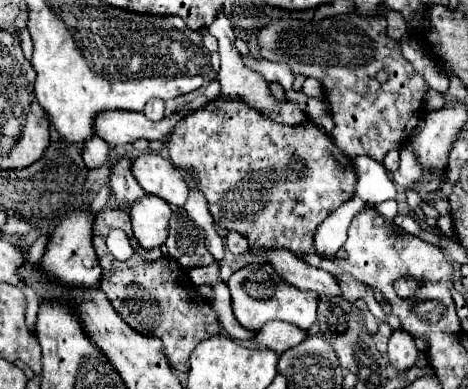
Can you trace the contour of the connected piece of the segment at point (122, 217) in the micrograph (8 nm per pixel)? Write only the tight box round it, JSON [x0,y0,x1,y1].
[93,208,219,372]

